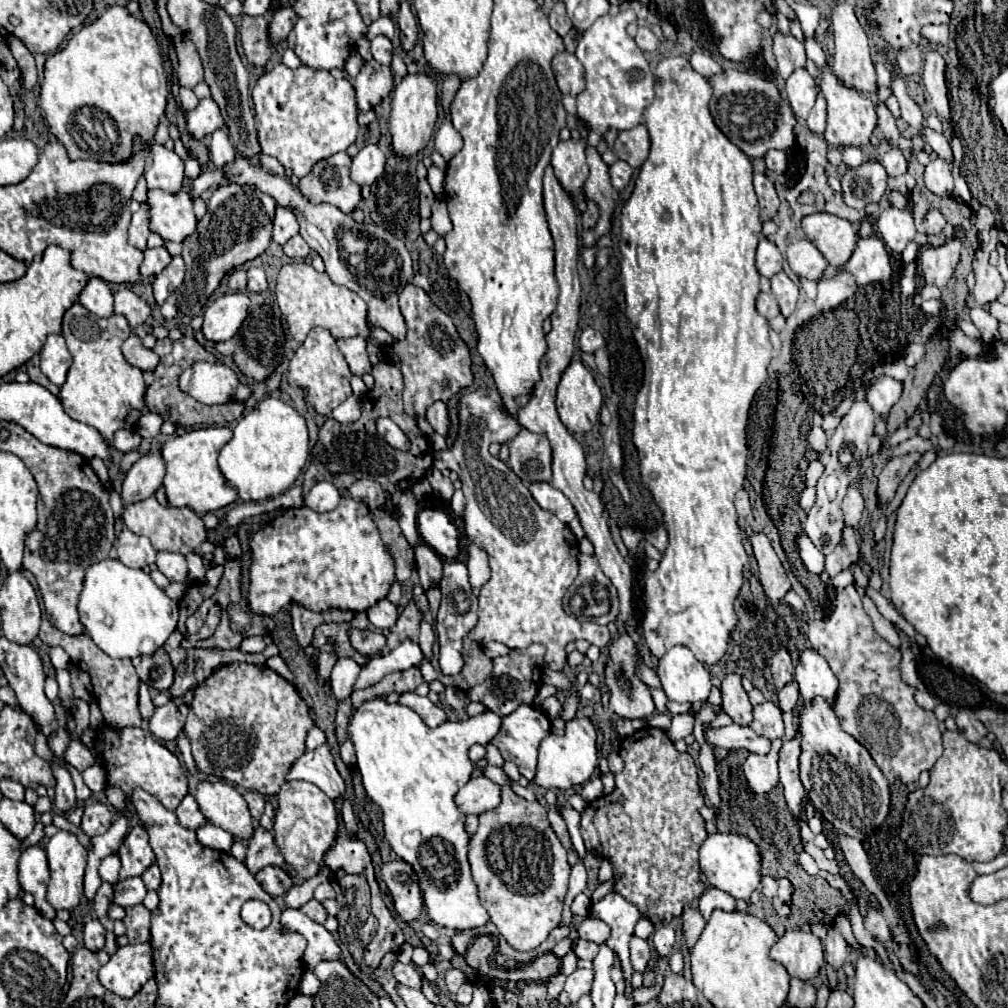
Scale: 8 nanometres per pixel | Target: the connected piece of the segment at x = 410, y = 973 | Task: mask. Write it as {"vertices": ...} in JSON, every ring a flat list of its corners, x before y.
{"vertices":[[395,962,393,964,393,976,397,982,401,984,407,984,411,988,421,988,421,978,419,978,419,972,415,970,413,964,401,964,401,962]]}

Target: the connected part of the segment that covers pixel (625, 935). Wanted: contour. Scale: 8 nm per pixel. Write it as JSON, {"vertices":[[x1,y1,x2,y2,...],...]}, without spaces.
{"vertices":[[611,892,603,900,599,900,597,904,591,906,589,916,599,918,605,924,609,924,611,938,607,940,607,944,609,944,609,948,613,948,613,952,617,954,617,958,621,962,623,976,625,976,625,996,631,998,633,968,629,962,629,940,633,936,633,928,635,928,637,920,641,918,641,912,631,902,627,902,623,896]]}

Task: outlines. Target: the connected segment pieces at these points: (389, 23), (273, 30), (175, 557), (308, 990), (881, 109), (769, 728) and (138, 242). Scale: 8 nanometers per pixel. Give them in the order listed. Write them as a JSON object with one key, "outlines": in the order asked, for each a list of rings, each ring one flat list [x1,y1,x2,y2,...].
{"outlines":[[[381,16,377,22,373,22,373,24,369,26,365,38,367,38,367,40,373,40,373,38,379,36,379,34,383,34,383,36,387,36,387,38,393,38,393,34,395,34,395,24,393,24,393,20,385,20,385,16]],[[281,8,273,14,273,18,269,20,269,42,273,46,277,46,279,42,283,42,287,38,287,34,291,32,293,24,297,20,297,14,293,8]],[[157,552,157,568,171,582,185,582,187,580,187,562,185,562,185,556,183,554]],[[305,970,305,976,301,976,301,988,299,994,305,996,313,996,319,990,319,980,315,978,315,974,311,970]],[[885,104,877,106,877,116,879,116,879,124,881,124,881,130,883,130,883,136,885,140,895,146,895,148,901,148,901,150,909,150,911,148,911,140,909,138,903,138,897,124,895,124,895,118,891,116,891,112,887,110]],[[763,702,763,704,753,708,753,720,751,720,749,728,757,736,763,736,763,738,769,738,769,740,785,736,781,710,773,702]],[[141,204,141,210,133,214,129,226,129,244,139,250,145,250,145,242,149,236,149,206]]]}

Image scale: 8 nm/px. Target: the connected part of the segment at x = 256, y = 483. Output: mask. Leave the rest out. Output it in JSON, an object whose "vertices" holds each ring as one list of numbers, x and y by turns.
{"vertices":[[279,398,263,400,233,428,233,438,219,452,225,482,243,502,275,498,293,486,309,456,309,434,303,416]]}

